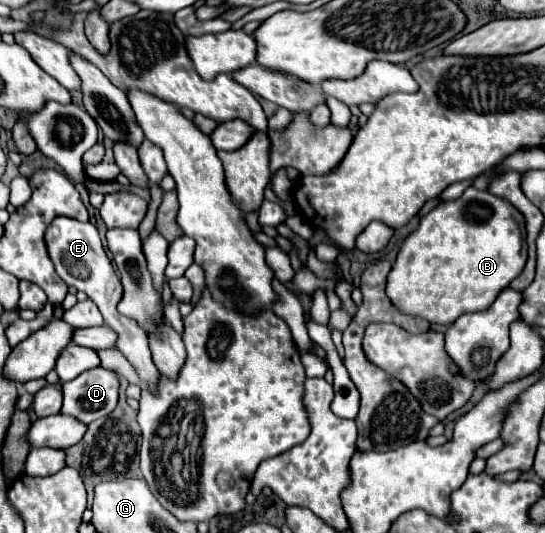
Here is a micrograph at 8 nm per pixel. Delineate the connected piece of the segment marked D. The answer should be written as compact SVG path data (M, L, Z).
M103 366L91 368L79 378L63 384L61 414L75 416L89 424L97 418L109 416L119 400L119 376Z

